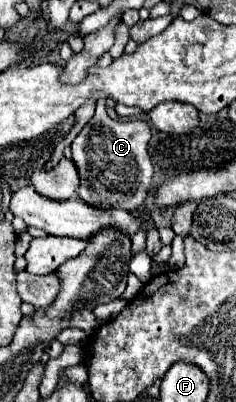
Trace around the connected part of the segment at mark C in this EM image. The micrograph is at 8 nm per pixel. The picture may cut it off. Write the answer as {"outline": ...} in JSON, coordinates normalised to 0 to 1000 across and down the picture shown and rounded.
{"outline":[[[449,251],[407,259],[398,294],[339,323],[305,353],[305,403],[331,418],[339,463],[322,473],[331,493],[373,512],[424,522],[576,522],[610,507],[627,468],[644,458],[644,403],[627,388],[636,318],[610,299],[508,303],[449,284]]]}

